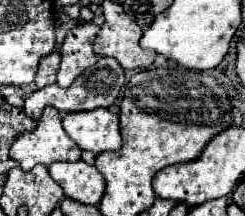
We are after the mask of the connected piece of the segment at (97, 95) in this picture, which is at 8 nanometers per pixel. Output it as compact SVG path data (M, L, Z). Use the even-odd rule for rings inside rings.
M100 58L96 62L96 66L94 68L86 68L84 74L80 74L70 88L60 88L58 84L50 84L50 86L46 86L42 90L26 94L26 98L24 98L24 112L32 120L40 120L42 110L46 106L54 106L54 108L58 108L64 114L94 110L98 106L108 108L108 106L112 106L120 98L122 86L124 86L124 70L120 68L120 64L114 62L114 58Z

